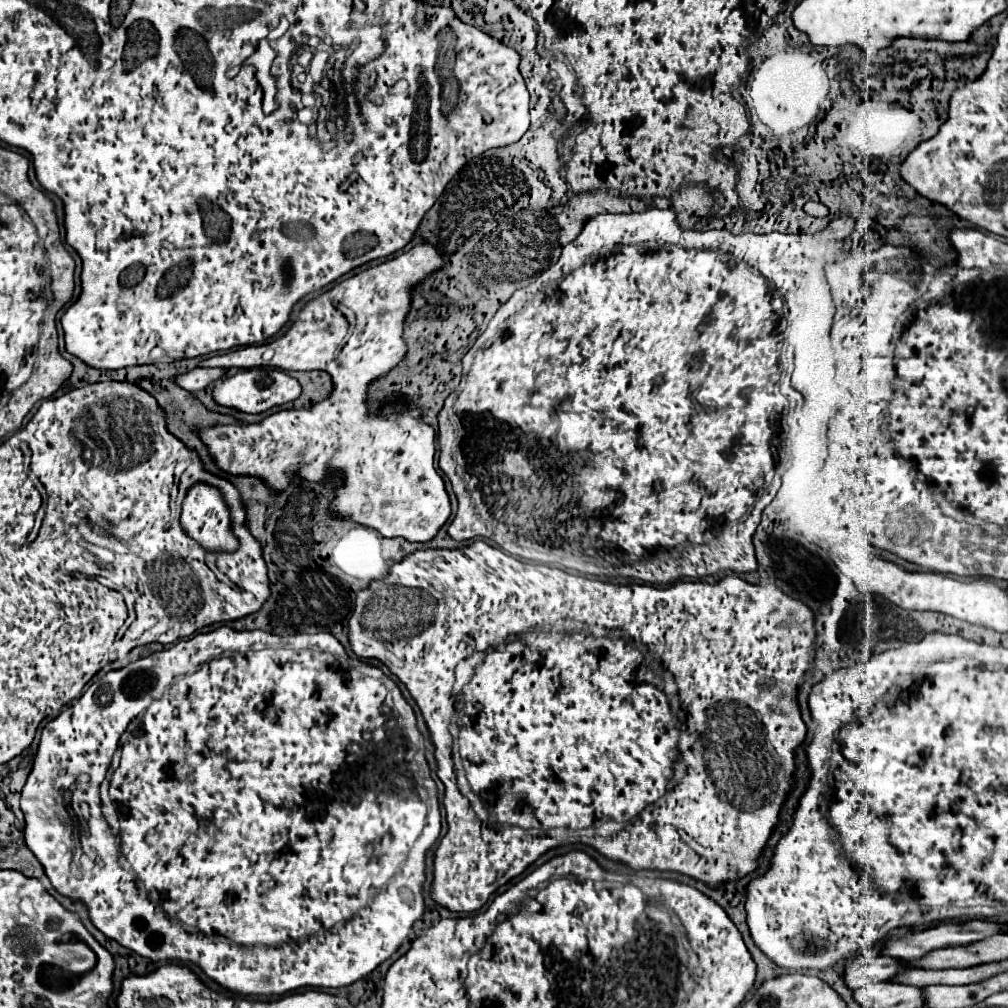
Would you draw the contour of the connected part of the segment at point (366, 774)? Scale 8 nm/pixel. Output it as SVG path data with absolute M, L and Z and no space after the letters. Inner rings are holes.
M217 627L207 633L195 633L191 639L183 639L165 651L137 659L127 667L109 671L101 679L89 683L87 691L79 699L71 701L69 707L61 711L59 717L47 721L47 725L43 727L37 753L33 759L33 769L21 791L21 811L25 813L25 843L45 867L45 873L51 879L53 887L61 895L67 895L71 899L81 899L89 909L89 919L93 921L93 925L99 931L103 931L109 939L115 939L123 947L151 961L175 959L179 963L193 963L209 979L213 979L223 989L235 995L285 995L301 987L313 987L313 989L347 987L363 979L379 963L389 959L401 947L401 943L409 939L413 923L419 921L425 913L425 899L423 899L423 883L425 883L425 871L427 871L425 853L439 839L441 813L437 803L437 791L431 791L431 795L427 795L427 805L423 801L421 791L417 791L417 781L413 779L409 771L409 763L405 759L405 753L407 753L405 737L397 737L397 733L389 729L387 689L391 691L391 697L393 697L391 705L397 709L399 715L407 719L407 729L417 731L415 711L407 703L407 699L401 695L397 683L393 683L387 675L383 675L375 665L369 665L357 659L351 659L351 665L341 665L337 657L343 657L345 661L345 657L349 657L347 649L331 633L325 633L325 631L313 634L294 633L281 637L262 630L239 632L231 627ZM363 667L367 667L367 671L373 669L375 677L379 677L385 685L379 679L361 673ZM135 711L145 711L139 721L139 729L131 730L130 725L128 731L123 734L129 721L135 719ZM121 735L123 735L122 738L131 736L131 739L121 745L120 751L120 748L117 749L117 743Z

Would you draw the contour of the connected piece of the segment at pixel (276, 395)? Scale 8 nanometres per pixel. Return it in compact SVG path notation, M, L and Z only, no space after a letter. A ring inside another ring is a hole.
M249 369L249 371L239 371L233 377L225 377L215 383L213 397L219 405L225 407L235 407L245 413L261 413L271 407L295 401L301 395L301 385L297 379L289 377L281 369Z

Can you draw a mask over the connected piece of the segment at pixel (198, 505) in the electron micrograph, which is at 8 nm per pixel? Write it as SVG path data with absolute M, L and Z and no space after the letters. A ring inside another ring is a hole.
M199 481L197 485L189 487L189 493L185 495L185 501L181 505L181 527L191 539L201 543L203 549L209 553L233 553L233 551L237 551L239 543L237 543L235 533L233 533L229 505L225 503L225 495L221 493L221 489L217 489L215 485L205 485Z

